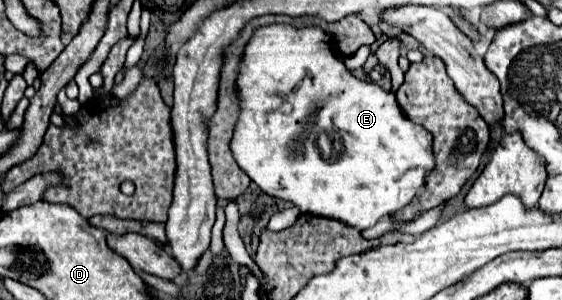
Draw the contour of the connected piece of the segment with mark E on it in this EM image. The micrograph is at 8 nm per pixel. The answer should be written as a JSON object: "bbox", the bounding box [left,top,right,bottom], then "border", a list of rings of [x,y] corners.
{"bbox":[231,25,435,231],"border":[[[267,25],[267,27],[257,29],[253,33],[251,41],[245,47],[243,67],[241,67],[241,75],[237,79],[237,85],[239,85],[239,95],[241,95],[241,117],[239,117],[239,123],[235,127],[231,149],[233,149],[233,155],[235,155],[237,163],[239,163],[239,167],[251,177],[251,181],[255,181],[259,185],[259,189],[263,193],[279,197],[279,199],[285,199],[285,201],[291,201],[303,213],[337,219],[337,221],[343,221],[345,225],[357,227],[361,231],[369,229],[381,217],[389,217],[389,215],[401,211],[405,205],[409,205],[413,201],[413,197],[425,187],[425,177],[435,167],[433,135],[427,129],[423,129],[421,125],[411,123],[401,113],[401,107],[397,105],[393,93],[383,91],[375,83],[359,81],[357,77],[353,77],[345,69],[343,59],[337,59],[337,55],[333,55],[333,51],[329,51],[329,43],[325,43],[325,33],[321,29],[317,29],[317,27],[295,29],[291,25]]]}

